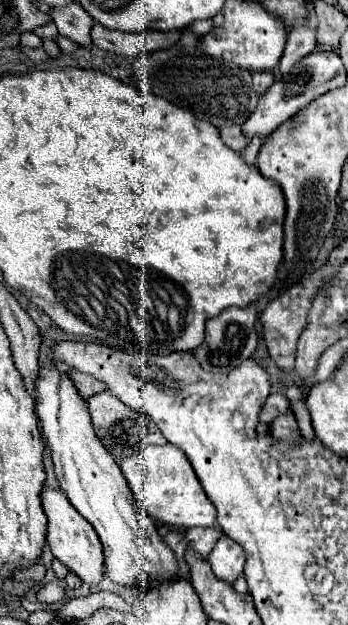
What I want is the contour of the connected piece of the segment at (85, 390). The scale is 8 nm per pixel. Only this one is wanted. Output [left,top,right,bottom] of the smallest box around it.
[69,370,105,400]

